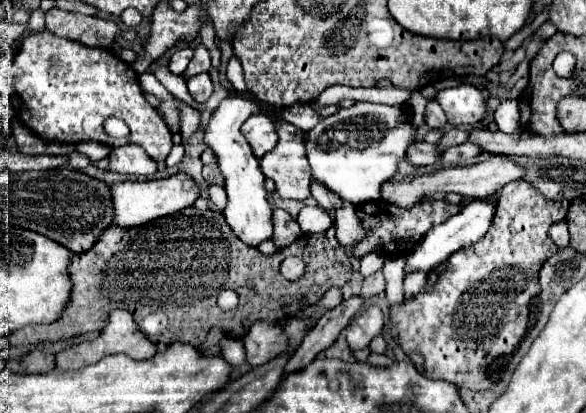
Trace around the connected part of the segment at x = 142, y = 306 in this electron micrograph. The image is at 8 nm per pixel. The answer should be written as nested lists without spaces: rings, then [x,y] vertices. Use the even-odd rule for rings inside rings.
[[[187,207],[183,211],[159,217],[141,227],[109,227],[99,237],[93,249],[89,249],[87,253],[73,255],[73,261],[69,265],[69,277],[73,281],[73,293],[63,317],[55,323],[59,337],[77,337],[89,331],[101,331],[107,325],[111,309],[127,309],[135,313],[135,321],[153,343],[181,341],[191,343],[199,349],[211,325],[223,325],[229,337],[241,339],[255,321],[279,323],[295,317],[295,313],[301,311],[303,303],[315,303],[323,297],[327,289],[343,287],[351,279],[351,265],[347,261],[343,247],[337,245],[335,227],[329,227],[321,235],[303,235],[291,247],[281,249],[275,255],[263,255],[261,251],[245,245],[235,237],[221,211],[199,211],[195,207]],[[289,255],[301,257],[307,265],[305,275],[297,281],[287,281],[279,273],[281,261]],[[221,289],[231,289],[239,295],[239,305],[233,311],[219,309],[217,297]]]

